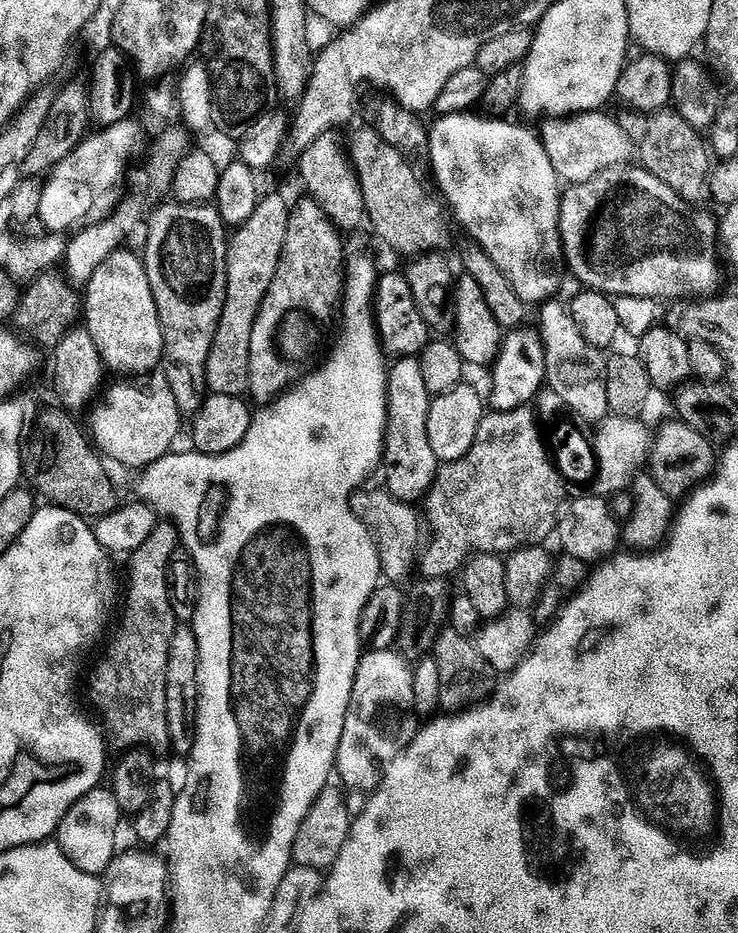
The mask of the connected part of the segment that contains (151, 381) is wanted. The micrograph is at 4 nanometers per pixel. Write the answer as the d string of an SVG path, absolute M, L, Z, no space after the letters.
M157 370L145 380L148 380L145 384L124 382L128 384L114 385L109 390L104 405L97 410L96 417L92 420L92 432L90 431L95 447L109 461L111 461L110 459L117 460L118 463L125 464L128 468L136 468L135 470L143 470L149 464L158 462L163 456L169 455L173 451L174 445L172 443L175 442L176 435L180 432L180 423L182 423L182 417L178 405L176 405L174 394L171 393L170 384L168 384L163 372Z

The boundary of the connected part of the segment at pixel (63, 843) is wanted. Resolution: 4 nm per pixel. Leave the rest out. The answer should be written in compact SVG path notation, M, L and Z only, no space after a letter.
M99 787L87 792L60 821L58 843L68 861L86 874L103 877L118 852L116 827L120 820L122 821L122 813L111 791Z

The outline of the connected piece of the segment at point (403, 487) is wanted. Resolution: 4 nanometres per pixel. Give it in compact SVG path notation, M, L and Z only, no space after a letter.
M401 357L389 369L387 384L387 430L384 437L384 459L382 473L386 478L387 495L404 503L415 503L416 499L425 497L436 480L440 462L436 459L429 444L428 416L432 396L423 378L422 364L417 357Z

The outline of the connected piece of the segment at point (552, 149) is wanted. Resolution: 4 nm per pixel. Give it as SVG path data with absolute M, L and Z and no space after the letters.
M597 110L578 114L564 121L550 120L546 123L548 124L540 138L557 177L565 183L574 186L581 184L589 181L598 173L612 168L619 169L627 165L631 156L633 159L633 141L631 144L623 128L614 119L606 115L606 112Z

